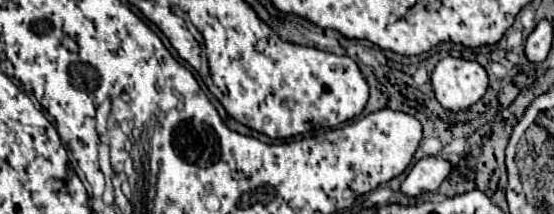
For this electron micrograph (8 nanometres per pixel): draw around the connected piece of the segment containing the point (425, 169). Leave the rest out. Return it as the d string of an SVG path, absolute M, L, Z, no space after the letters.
M427 156L421 158L401 184L401 192L407 196L419 196L425 192L435 192L441 182L451 174L453 166L449 160Z

